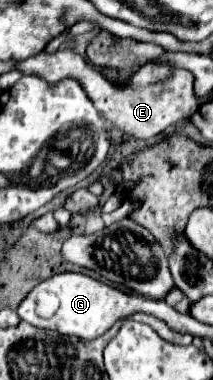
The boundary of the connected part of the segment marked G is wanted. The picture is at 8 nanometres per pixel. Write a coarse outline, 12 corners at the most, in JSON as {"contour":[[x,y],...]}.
{"contour":[[81,272],[37,284],[17,308],[33,326],[91,340],[151,298]]}

